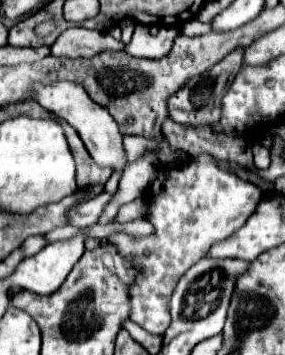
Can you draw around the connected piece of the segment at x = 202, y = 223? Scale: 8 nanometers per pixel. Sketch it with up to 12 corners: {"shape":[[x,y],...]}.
{"shape":[[211,154],[157,168],[153,234],[107,242],[137,270],[129,318],[171,324],[181,276],[247,222],[259,186]]}

